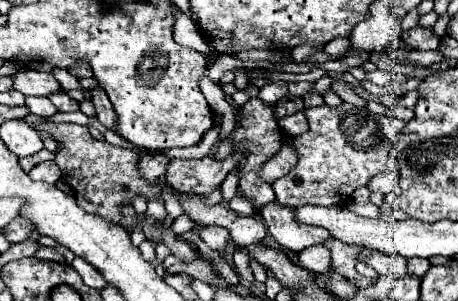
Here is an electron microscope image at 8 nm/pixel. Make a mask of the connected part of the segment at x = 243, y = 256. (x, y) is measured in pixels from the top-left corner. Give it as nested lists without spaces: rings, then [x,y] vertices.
[[[236,249],[234,251],[234,265],[236,265],[236,271],[240,273],[240,277],[244,281],[254,281],[254,275],[252,275],[252,269],[250,269],[250,253],[246,249]]]

